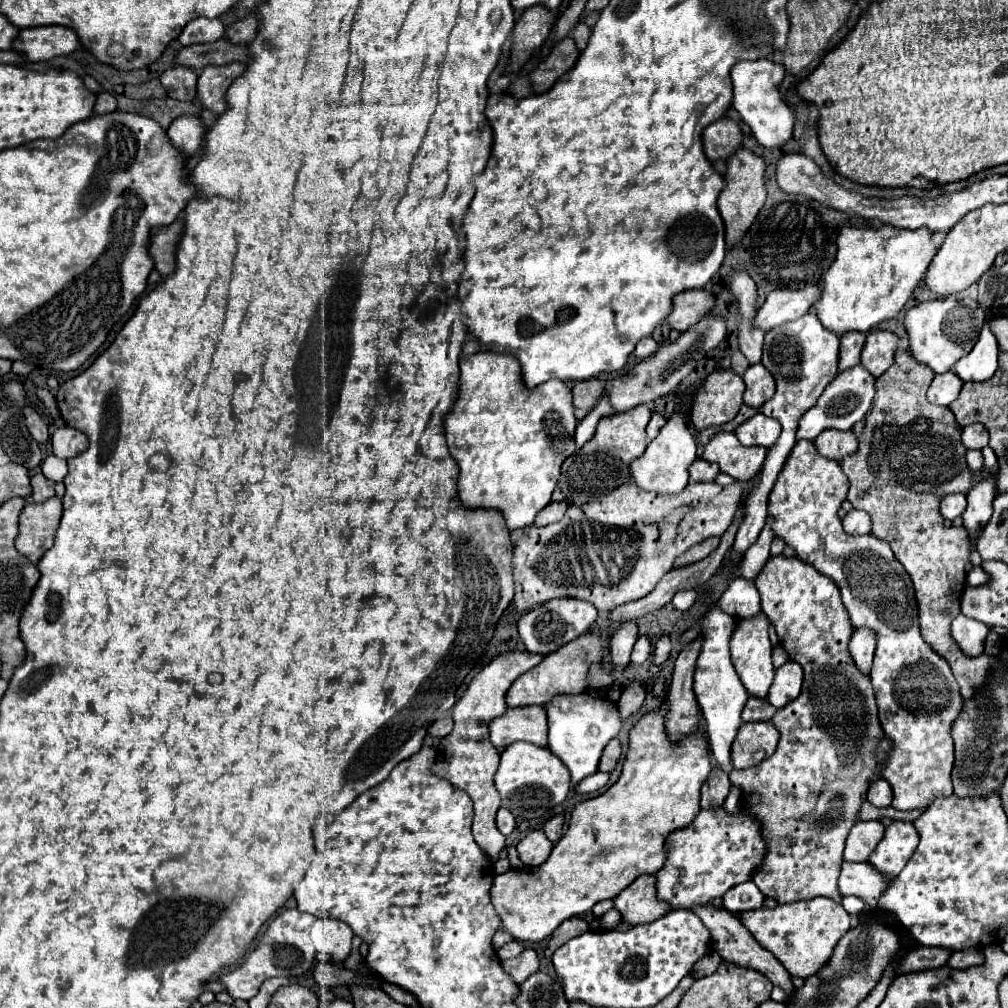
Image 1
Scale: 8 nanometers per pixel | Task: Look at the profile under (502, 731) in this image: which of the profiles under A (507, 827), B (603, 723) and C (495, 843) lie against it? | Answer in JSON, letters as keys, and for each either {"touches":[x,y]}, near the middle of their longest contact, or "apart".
{"A":"apart","B":{"touches":[547,725]},"C":{"touches":[489,731]}}

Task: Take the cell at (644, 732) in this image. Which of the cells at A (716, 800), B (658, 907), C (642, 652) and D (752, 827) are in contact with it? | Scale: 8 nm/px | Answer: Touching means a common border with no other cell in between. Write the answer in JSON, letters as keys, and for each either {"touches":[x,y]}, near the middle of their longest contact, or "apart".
{"A":{"touches":[700,788]},"B":{"touches":[632,882]},"C":"apart","D":{"touches":[668,834]}}

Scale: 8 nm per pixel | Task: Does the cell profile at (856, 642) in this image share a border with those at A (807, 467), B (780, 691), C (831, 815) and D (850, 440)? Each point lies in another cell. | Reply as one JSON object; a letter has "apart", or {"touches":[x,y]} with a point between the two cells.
{"A":{"touches":[875,644]},"B":"apart","C":{"touches":[852,658]},"D":"apart"}

